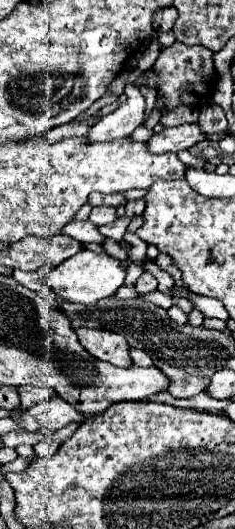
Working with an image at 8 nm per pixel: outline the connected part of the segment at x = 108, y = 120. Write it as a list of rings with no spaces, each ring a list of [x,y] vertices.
[[[135,86],[125,88],[127,102],[121,104],[115,112],[103,116],[91,130],[91,142],[107,142],[131,136],[131,132],[145,122],[145,98]]]

